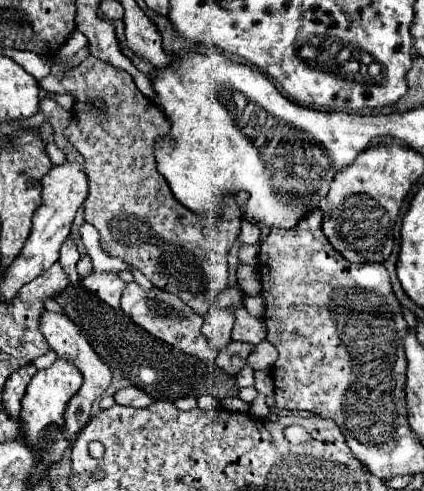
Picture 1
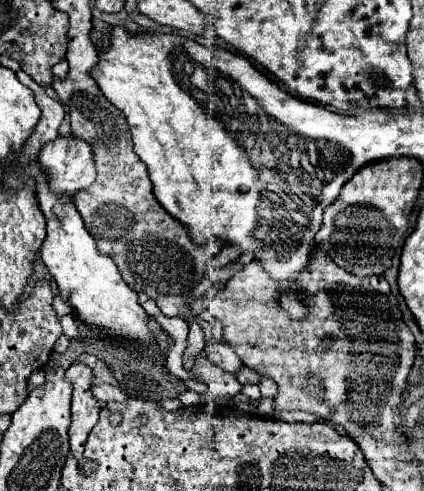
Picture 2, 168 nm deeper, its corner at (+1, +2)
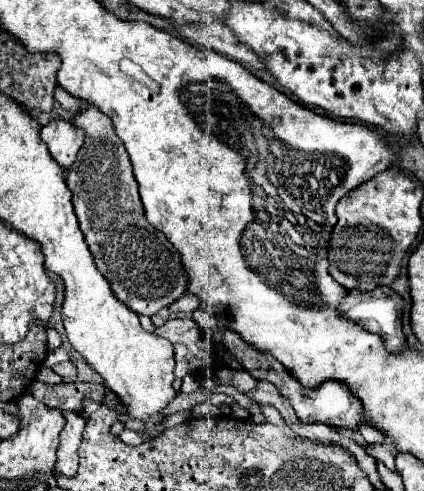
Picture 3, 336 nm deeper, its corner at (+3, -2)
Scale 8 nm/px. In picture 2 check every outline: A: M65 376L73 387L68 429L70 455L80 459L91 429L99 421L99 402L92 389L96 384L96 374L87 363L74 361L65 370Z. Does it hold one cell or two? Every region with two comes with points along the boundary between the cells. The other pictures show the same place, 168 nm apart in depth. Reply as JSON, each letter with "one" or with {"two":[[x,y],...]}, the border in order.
{"A":"one"}

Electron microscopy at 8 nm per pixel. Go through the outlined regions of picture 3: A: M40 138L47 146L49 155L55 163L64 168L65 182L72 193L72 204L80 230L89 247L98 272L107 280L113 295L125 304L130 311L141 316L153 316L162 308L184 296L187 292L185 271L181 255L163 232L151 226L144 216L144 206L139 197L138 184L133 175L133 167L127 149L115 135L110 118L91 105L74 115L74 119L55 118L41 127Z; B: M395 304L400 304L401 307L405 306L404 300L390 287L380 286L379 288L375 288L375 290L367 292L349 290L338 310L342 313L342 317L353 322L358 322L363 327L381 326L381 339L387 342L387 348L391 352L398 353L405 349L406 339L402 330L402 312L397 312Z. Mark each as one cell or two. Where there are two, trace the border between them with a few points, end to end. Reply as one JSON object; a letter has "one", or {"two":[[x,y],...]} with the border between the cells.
{"A":{"two":[[71,121],[84,131],[84,140],[72,164],[64,169]]},"B":"one"}

